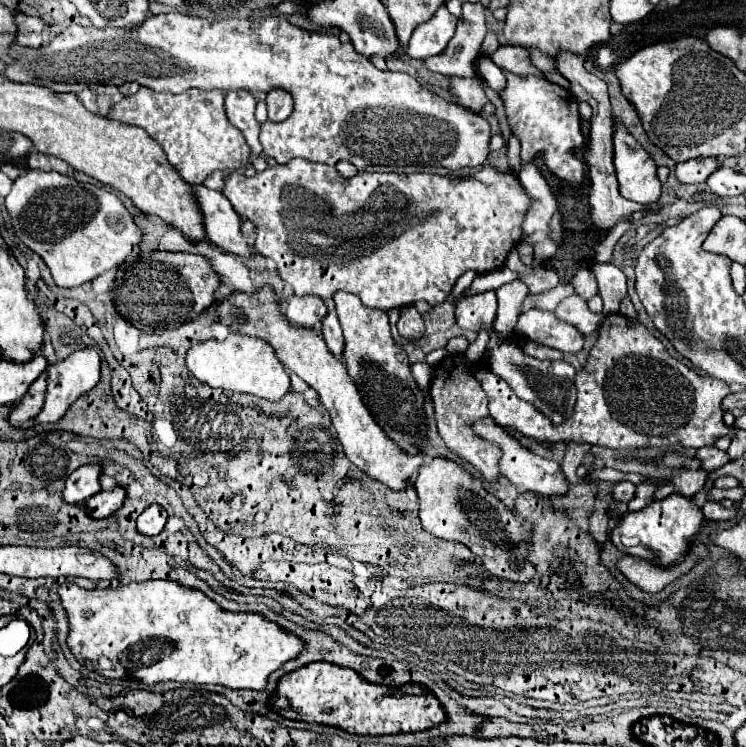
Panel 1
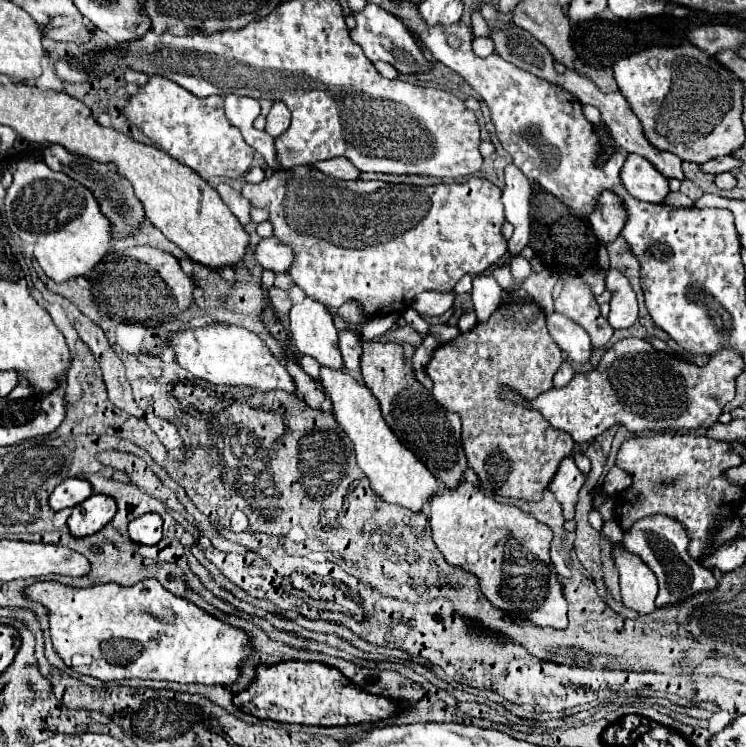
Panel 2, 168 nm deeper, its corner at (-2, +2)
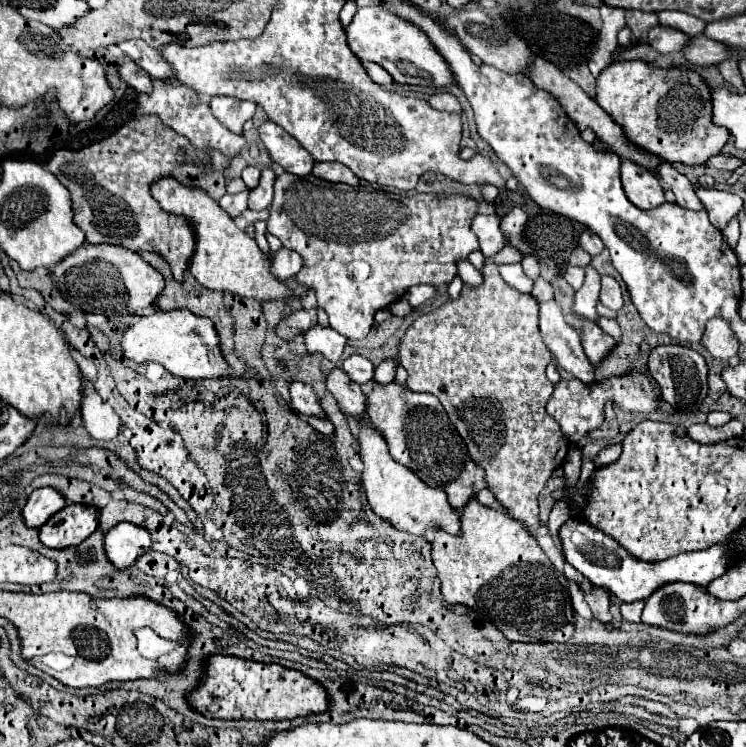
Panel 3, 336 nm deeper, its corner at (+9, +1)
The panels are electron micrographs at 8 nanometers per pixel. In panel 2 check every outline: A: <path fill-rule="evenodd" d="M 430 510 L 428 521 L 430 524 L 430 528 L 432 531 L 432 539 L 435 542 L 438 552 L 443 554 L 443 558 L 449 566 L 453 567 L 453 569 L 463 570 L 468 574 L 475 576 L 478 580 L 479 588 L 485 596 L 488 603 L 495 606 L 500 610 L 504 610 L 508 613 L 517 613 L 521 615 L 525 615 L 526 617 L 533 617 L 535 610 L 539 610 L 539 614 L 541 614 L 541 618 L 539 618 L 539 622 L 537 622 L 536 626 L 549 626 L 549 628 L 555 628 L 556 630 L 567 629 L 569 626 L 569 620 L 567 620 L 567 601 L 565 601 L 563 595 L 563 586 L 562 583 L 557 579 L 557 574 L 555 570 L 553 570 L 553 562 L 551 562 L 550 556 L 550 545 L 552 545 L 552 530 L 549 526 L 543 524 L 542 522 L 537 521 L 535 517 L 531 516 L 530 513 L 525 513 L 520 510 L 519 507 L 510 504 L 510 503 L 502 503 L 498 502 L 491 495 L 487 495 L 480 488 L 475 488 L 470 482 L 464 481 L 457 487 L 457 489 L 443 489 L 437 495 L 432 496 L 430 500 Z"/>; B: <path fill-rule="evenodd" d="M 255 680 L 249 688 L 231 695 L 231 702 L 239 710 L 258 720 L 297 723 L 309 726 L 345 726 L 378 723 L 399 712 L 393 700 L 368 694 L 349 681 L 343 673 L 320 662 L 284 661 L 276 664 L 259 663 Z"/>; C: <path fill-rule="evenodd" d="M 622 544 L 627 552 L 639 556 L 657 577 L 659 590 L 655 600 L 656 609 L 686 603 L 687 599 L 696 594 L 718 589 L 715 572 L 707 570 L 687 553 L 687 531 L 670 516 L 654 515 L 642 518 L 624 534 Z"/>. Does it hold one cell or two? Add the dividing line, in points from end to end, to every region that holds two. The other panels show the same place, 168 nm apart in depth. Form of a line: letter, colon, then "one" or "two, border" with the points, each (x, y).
A: one
B: one
C: one

